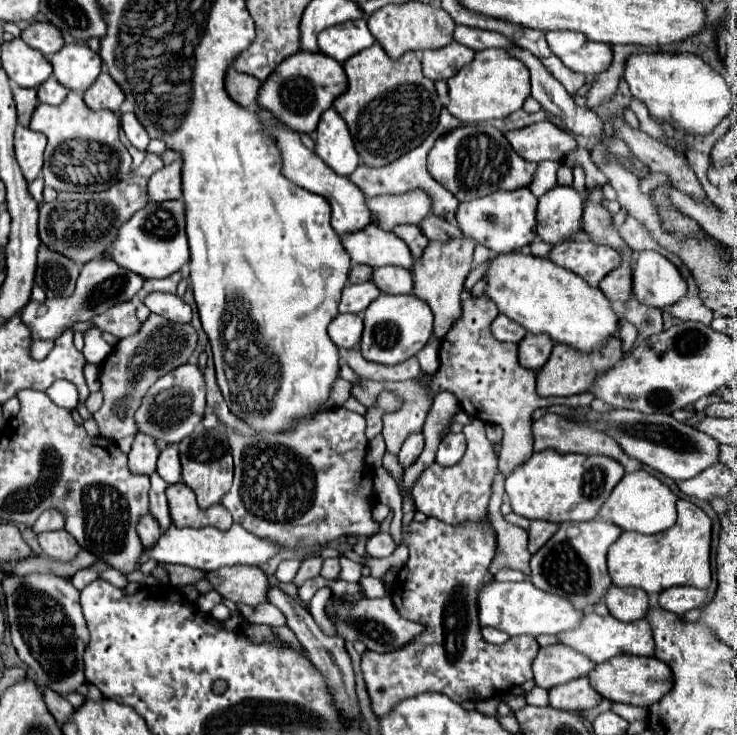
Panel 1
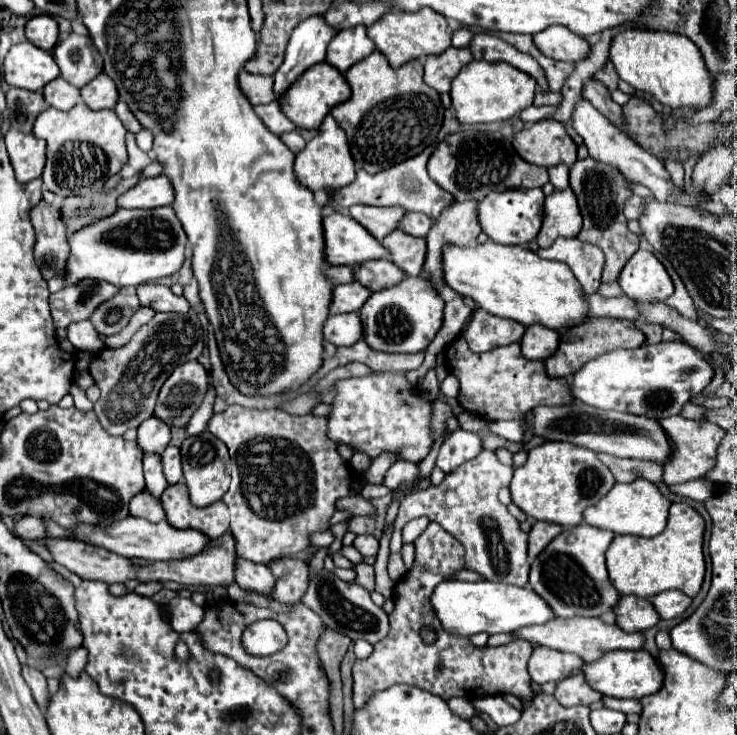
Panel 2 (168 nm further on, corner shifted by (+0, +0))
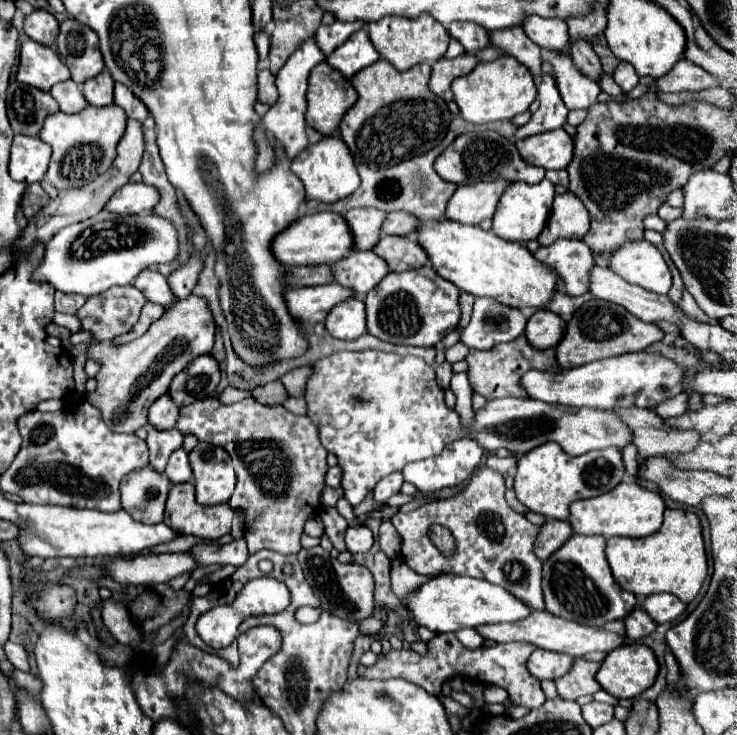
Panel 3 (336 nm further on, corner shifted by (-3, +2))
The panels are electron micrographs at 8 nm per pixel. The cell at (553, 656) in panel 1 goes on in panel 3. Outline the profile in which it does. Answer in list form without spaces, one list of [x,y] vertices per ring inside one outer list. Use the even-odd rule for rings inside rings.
[[[535,649],[527,661],[527,669],[539,681],[543,679],[557,679],[565,675],[573,665],[573,657],[565,653],[553,653],[545,649]]]

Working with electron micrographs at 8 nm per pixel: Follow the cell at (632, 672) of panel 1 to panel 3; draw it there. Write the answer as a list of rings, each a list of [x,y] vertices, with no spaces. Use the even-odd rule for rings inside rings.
[[[633,643],[621,645],[611,651],[601,669],[597,671],[597,683],[617,699],[635,699],[655,683],[659,665],[653,651],[647,645]]]

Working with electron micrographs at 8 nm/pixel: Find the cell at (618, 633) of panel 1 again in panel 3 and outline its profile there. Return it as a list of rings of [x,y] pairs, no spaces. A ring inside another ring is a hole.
[[[533,611],[527,619],[519,619],[515,623],[501,623],[501,625],[483,625],[483,627],[475,627],[475,631],[489,641],[495,643],[509,643],[509,641],[527,641],[533,643],[539,649],[547,649],[547,651],[557,651],[557,653],[567,653],[573,657],[583,657],[591,651],[613,651],[617,647],[621,647],[623,637],[609,633],[605,629],[597,629],[597,627],[587,627],[587,625],[579,625],[575,621],[565,621],[561,617],[551,615],[549,611]]]

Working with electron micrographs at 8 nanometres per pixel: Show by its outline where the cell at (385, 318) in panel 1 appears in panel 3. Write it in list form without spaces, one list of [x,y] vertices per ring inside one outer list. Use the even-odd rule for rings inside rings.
[[[431,267],[403,273],[387,273],[383,281],[367,293],[367,331],[395,345],[435,347],[451,329],[459,325],[459,289],[439,277]]]

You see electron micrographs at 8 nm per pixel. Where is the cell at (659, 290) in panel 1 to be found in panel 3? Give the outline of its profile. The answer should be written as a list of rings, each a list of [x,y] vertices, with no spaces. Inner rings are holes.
[[[647,239],[627,241],[609,257],[609,269],[625,281],[647,291],[665,295],[671,287],[671,273],[661,251]]]

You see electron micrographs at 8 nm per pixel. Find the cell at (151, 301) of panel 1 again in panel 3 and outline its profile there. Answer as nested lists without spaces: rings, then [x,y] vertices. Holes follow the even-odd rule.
[[[141,271],[133,283],[143,295],[145,299],[153,301],[153,303],[159,303],[163,307],[167,307],[169,303],[175,301],[175,295],[171,293],[169,285],[167,285],[167,279],[157,273],[157,271]]]

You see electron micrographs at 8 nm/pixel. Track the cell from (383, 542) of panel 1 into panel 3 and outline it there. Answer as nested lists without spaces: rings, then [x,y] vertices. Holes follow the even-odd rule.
[[[365,525],[347,527],[345,531],[345,543],[351,553],[365,553],[373,545],[373,533]]]

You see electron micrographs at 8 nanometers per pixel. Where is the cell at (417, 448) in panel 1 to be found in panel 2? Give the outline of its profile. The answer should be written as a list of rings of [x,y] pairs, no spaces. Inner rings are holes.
[[[396,461],[388,469],[388,473],[384,477],[384,485],[388,489],[398,489],[400,485],[414,481],[416,477],[418,477],[418,463],[414,463],[414,461]]]

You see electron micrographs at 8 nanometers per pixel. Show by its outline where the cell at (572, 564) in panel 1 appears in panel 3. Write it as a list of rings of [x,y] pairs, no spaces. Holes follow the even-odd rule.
[[[573,535],[543,563],[543,593],[549,613],[591,627],[603,627],[607,621],[625,619],[625,615],[637,607],[637,597],[615,583],[605,559],[605,537],[599,535]]]

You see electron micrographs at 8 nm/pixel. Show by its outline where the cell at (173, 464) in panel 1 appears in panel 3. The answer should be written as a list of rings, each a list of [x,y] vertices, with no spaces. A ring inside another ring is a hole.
[[[177,449],[171,453],[165,475],[171,479],[171,483],[185,483],[191,479],[191,465],[185,449]]]

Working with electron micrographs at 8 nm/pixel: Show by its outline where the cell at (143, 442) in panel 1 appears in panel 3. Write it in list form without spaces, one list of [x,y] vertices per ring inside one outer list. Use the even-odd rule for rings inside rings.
[[[169,393],[161,395],[149,409],[149,423],[155,425],[157,429],[171,429],[177,423],[179,409],[175,407],[173,399]]]

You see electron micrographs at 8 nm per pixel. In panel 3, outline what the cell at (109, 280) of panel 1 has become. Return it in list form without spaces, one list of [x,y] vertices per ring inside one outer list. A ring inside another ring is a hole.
[[[55,293],[55,311],[61,313],[75,313],[85,303],[85,297],[81,295],[67,295],[67,293]]]

